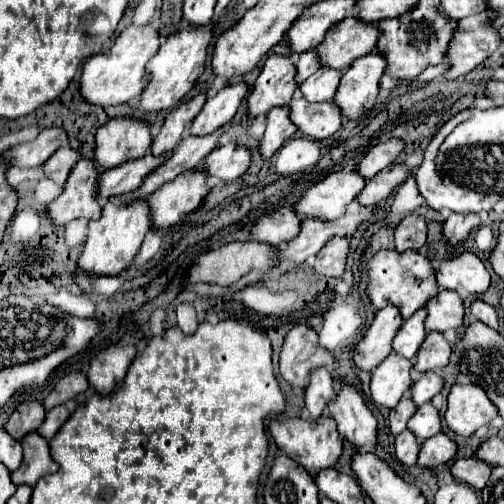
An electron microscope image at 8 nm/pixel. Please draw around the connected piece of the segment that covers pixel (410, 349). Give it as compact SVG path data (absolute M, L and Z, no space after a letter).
M421 308L417 310L411 318L403 320L397 336L393 338L393 352L399 354L399 356L405 356L405 358L413 358L421 346L421 342L425 340L427 332L425 332L425 326L423 326L423 320L427 316L427 310Z

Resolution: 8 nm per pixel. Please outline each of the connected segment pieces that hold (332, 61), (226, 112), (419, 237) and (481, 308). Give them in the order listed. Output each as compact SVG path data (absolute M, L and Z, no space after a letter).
M349 16L337 22L325 34L325 40L317 46L323 66L345 70L353 60L373 52L377 48L377 24L361 24L357 16Z
M235 82L225 88L221 88L213 98L209 98L199 112L199 116L193 120L191 134L193 136L205 136L213 130L225 126L231 122L231 118L237 114L241 102L249 94L247 82Z
M409 214L395 228L395 250L419 250L427 240L427 222L419 214Z
M477 298L477 300L471 302L469 312L471 312L471 316L473 316L475 320L481 320L481 322L487 324L489 328L497 328L497 312L495 312L495 308L493 308L491 304L483 302L481 298Z

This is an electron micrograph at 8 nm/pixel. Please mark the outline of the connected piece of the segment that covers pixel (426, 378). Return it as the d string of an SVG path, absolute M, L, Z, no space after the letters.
M423 372L413 384L411 384L411 398L417 406L429 402L437 392L443 388L443 378L435 372Z

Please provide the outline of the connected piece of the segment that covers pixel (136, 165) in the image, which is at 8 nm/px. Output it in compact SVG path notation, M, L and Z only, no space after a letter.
M149 152L141 160L129 160L129 164L121 164L121 168L105 170L99 180L99 196L111 198L135 192L143 184L145 176L149 176L149 172L155 172L165 160L167 154L153 156Z

